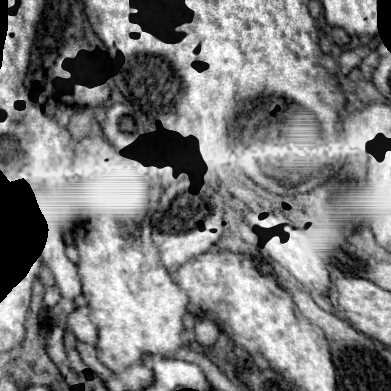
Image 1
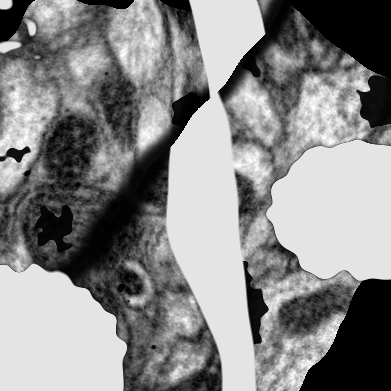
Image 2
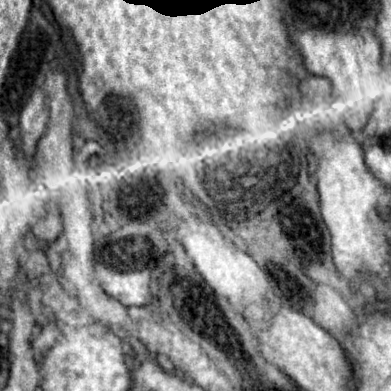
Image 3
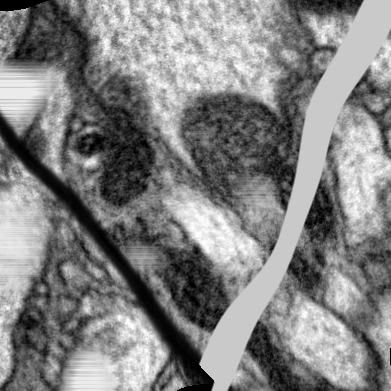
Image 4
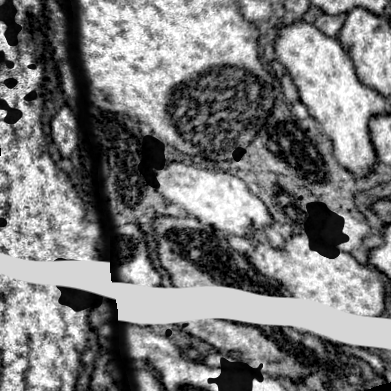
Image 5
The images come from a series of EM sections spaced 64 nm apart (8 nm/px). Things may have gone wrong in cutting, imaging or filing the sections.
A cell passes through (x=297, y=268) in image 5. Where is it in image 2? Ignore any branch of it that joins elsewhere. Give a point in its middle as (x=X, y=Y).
(x=139, y=28)

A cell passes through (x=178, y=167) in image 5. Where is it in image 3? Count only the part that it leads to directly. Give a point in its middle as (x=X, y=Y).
(x=235, y=276)

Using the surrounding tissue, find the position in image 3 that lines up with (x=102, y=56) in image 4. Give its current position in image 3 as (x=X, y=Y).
(x=97, y=70)

